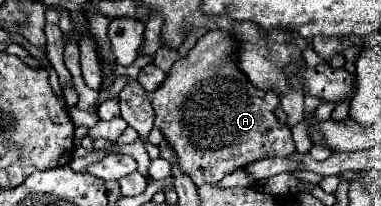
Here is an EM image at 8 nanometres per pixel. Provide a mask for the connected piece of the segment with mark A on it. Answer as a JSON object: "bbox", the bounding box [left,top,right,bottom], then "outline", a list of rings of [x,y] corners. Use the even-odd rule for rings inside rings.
{"bbox":[147,31,295,187],"outline":[[[207,31],[195,47],[169,69],[167,79],[155,91],[147,93],[155,111],[155,127],[161,129],[175,149],[181,171],[189,175],[197,187],[217,183],[249,163],[277,155],[289,159],[295,153],[291,129],[275,115],[281,103],[279,95],[255,89],[235,67],[233,51],[235,41],[231,35]]]}

